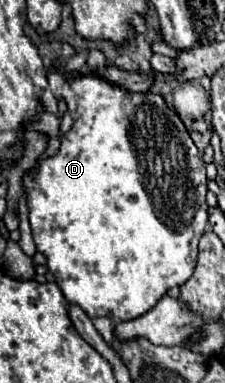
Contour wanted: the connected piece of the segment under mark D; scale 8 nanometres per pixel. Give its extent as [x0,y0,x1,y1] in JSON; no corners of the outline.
[22,61,208,321]

